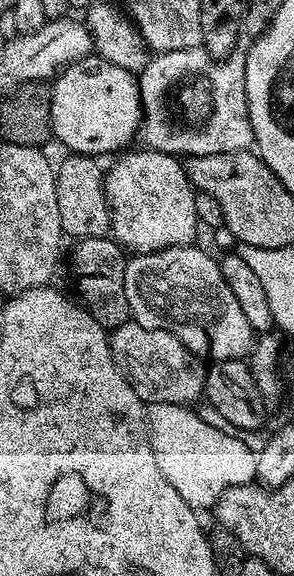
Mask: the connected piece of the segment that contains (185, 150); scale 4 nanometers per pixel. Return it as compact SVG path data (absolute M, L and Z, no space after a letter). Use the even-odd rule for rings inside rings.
M236 47L222 60L211 56L206 59L191 59L180 75L180 80L183 81L193 79L181 91L181 101L185 104L185 115L190 120L190 125L185 121L167 121L165 110L155 110L144 134L146 140L154 142L153 150L176 157L199 157L250 148L254 135L247 117L242 81L248 65L249 59L243 47ZM230 135L232 139L227 139Z

